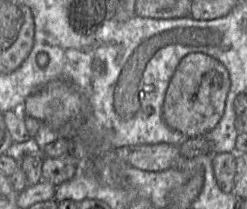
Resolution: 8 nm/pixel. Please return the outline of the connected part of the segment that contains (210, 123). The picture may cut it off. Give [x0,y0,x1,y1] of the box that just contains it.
[162,52,230,138]

